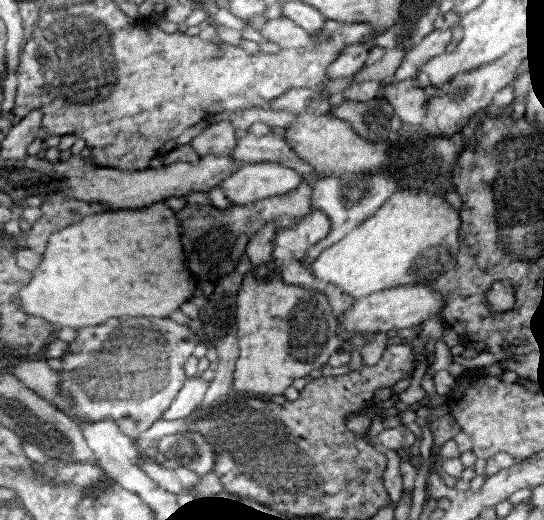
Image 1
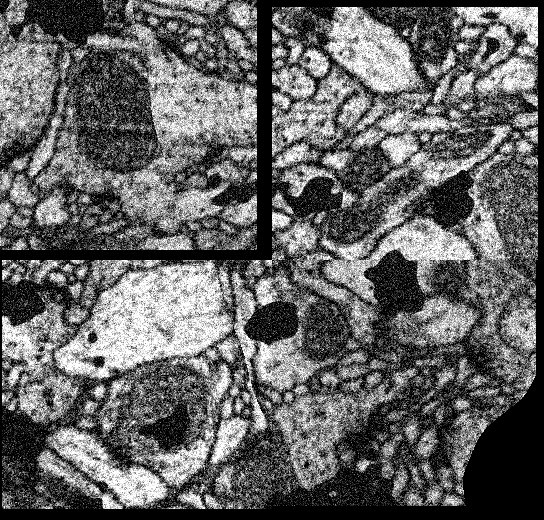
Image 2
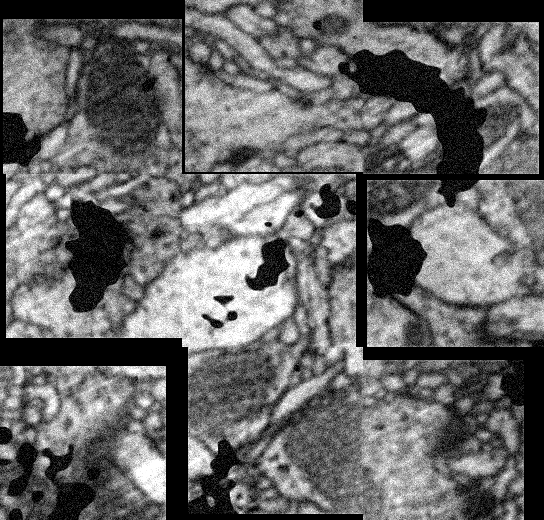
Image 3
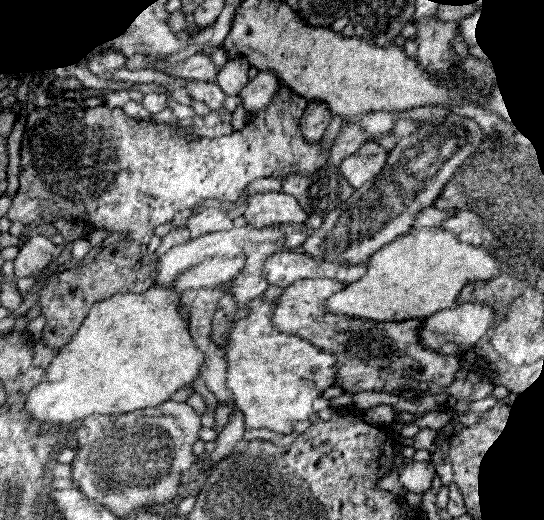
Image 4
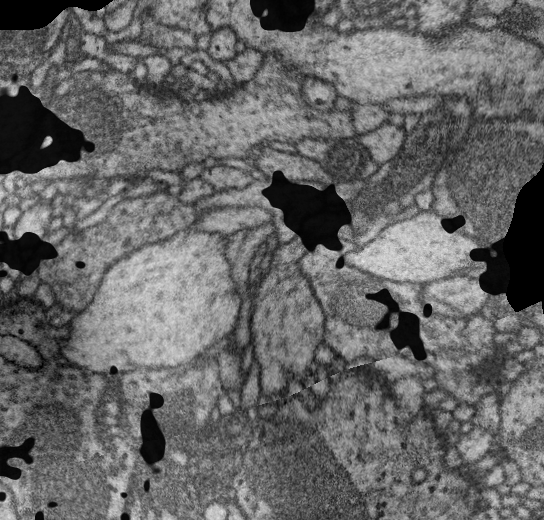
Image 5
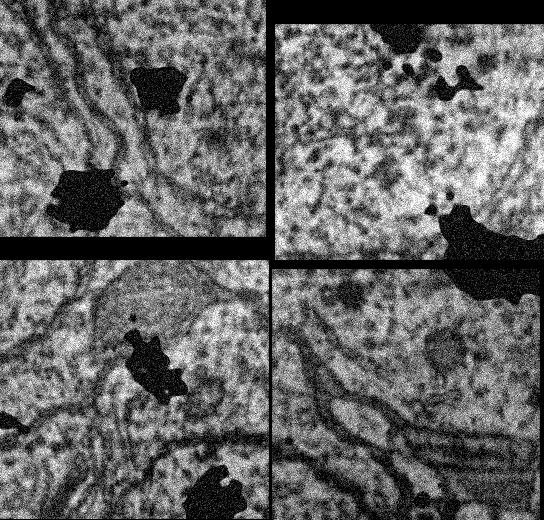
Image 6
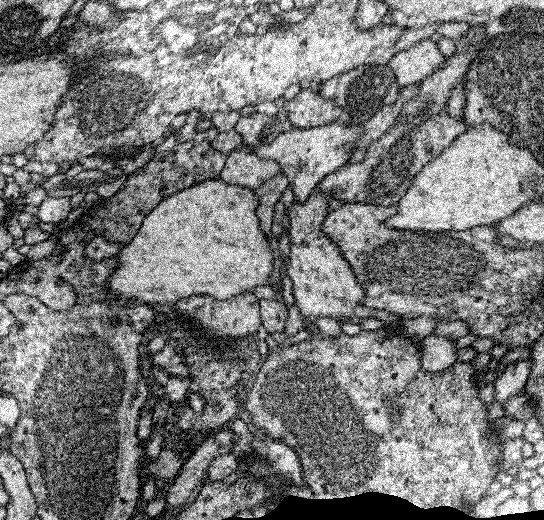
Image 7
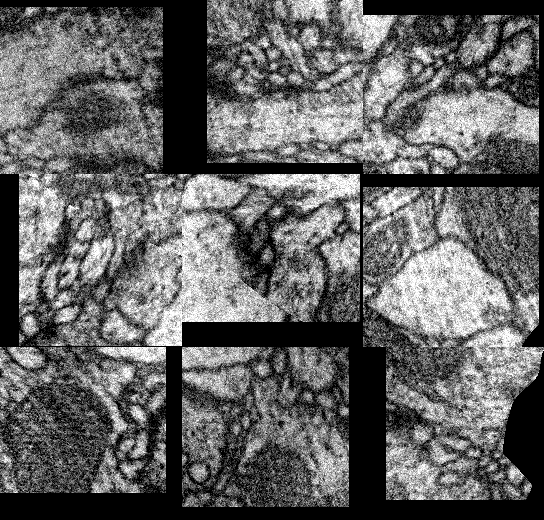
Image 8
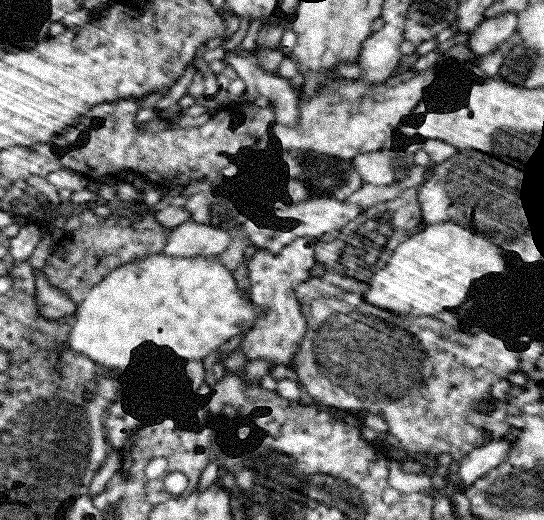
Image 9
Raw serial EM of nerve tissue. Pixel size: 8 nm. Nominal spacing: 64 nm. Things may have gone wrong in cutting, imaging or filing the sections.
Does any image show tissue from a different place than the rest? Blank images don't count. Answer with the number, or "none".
6

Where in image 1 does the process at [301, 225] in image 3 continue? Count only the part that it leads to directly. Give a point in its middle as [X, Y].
[260, 250]

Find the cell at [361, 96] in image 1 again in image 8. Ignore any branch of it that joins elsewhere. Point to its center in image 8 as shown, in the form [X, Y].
[409, 150]

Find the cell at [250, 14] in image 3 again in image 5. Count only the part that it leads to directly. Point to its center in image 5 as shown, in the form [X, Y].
[159, 35]

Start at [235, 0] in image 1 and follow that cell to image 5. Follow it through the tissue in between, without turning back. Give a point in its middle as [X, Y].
[223, 45]

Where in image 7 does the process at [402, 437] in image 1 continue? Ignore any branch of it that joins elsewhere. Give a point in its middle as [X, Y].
[513, 381]

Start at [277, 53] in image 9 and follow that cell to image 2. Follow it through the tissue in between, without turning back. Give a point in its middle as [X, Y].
[318, 64]

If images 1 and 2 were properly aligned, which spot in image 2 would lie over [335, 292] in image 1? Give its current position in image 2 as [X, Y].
[350, 299]

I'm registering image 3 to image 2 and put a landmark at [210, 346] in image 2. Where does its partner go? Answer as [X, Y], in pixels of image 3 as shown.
[262, 331]

